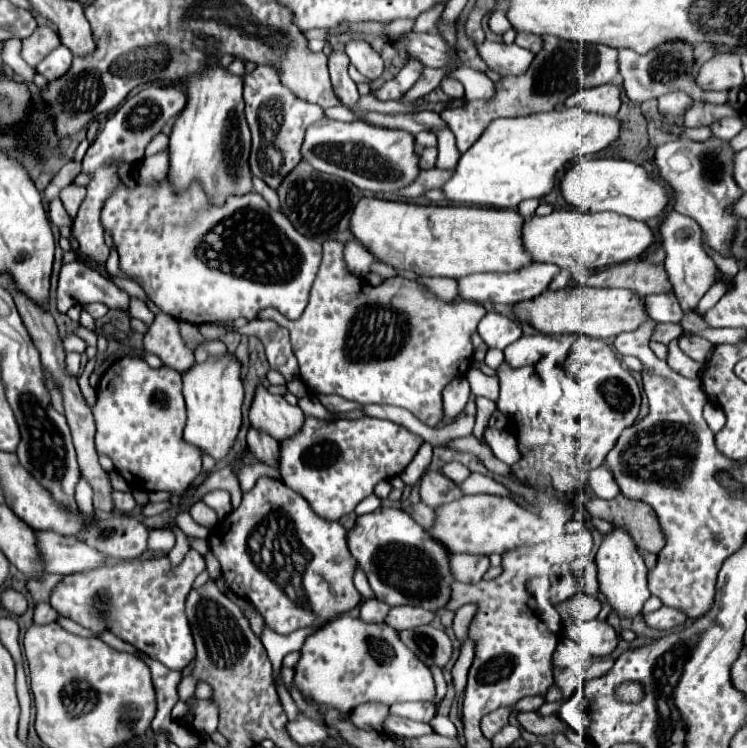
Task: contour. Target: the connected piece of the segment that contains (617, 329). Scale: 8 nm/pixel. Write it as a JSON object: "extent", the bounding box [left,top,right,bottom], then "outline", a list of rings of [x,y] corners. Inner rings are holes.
{"extent":[515,286,649,338],"outline":[[[567,286],[563,290],[551,292],[529,300],[519,302],[515,306],[519,320],[529,322],[543,334],[583,334],[589,338],[615,338],[621,332],[633,332],[641,324],[649,320],[643,296],[637,296],[631,290],[617,290],[617,288],[591,288],[591,286]]]}

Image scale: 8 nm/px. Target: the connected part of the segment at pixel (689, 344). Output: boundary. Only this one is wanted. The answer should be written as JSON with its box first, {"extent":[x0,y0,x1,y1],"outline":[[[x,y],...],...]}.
{"extent":[679,334,713,362],"outline":[[[683,334],[679,338],[679,348],[693,360],[697,362],[705,362],[705,358],[709,358],[709,354],[713,352],[713,344],[705,342],[703,338],[697,338],[693,334]]]}

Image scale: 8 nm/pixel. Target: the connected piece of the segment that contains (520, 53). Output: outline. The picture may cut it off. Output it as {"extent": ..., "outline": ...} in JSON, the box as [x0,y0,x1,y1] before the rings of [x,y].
{"extent":[477,40,533,76],"outline":[[[491,40],[477,44],[477,52],[485,60],[485,64],[501,76],[521,74],[529,68],[529,62],[533,60],[533,52],[519,48],[517,44],[495,44]]]}

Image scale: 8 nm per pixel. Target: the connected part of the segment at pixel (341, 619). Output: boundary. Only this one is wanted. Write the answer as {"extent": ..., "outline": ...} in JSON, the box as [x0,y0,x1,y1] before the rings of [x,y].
{"extent":[295,614,435,714],"outline":[[[349,614],[337,616],[335,620],[327,622],[321,630],[307,636],[301,648],[301,660],[295,666],[295,684],[303,696],[313,694],[317,702],[337,706],[337,710],[345,710],[347,714],[353,710],[353,706],[359,706],[363,702],[383,702],[391,706],[393,702],[415,702],[415,700],[431,702],[435,696],[431,670],[403,644],[397,630],[393,630],[389,624],[363,622],[361,618],[353,618]]]}

